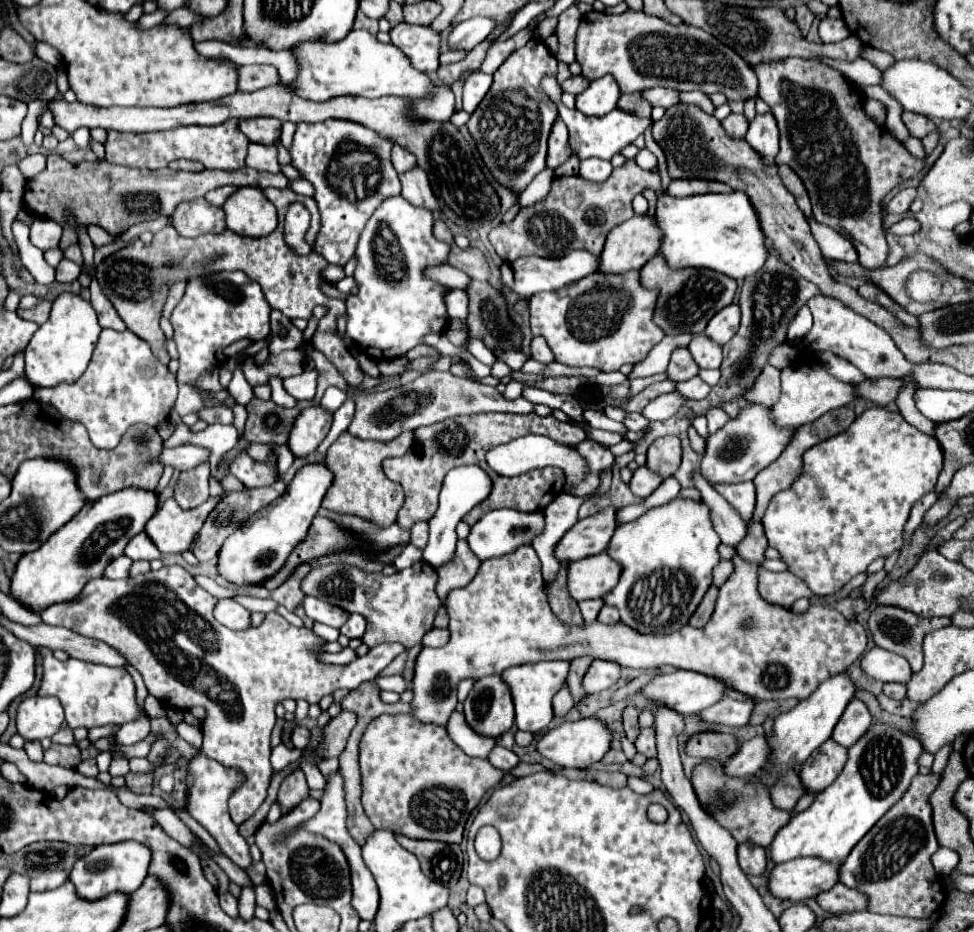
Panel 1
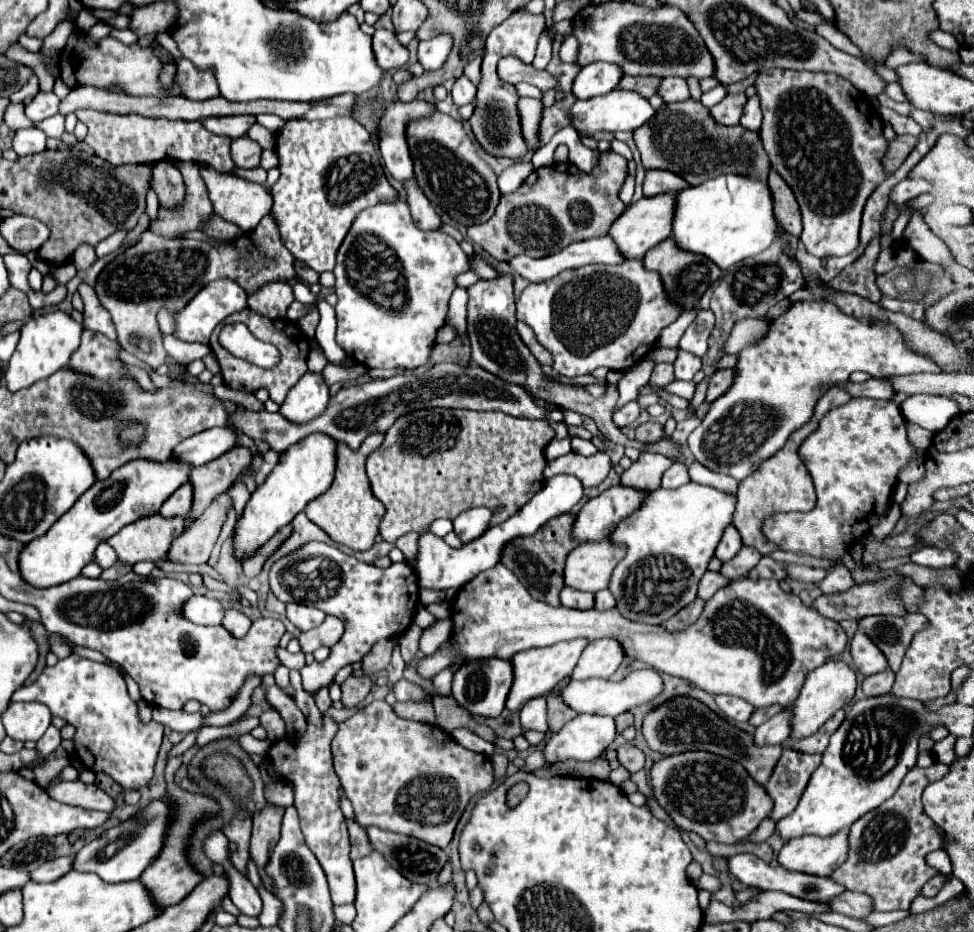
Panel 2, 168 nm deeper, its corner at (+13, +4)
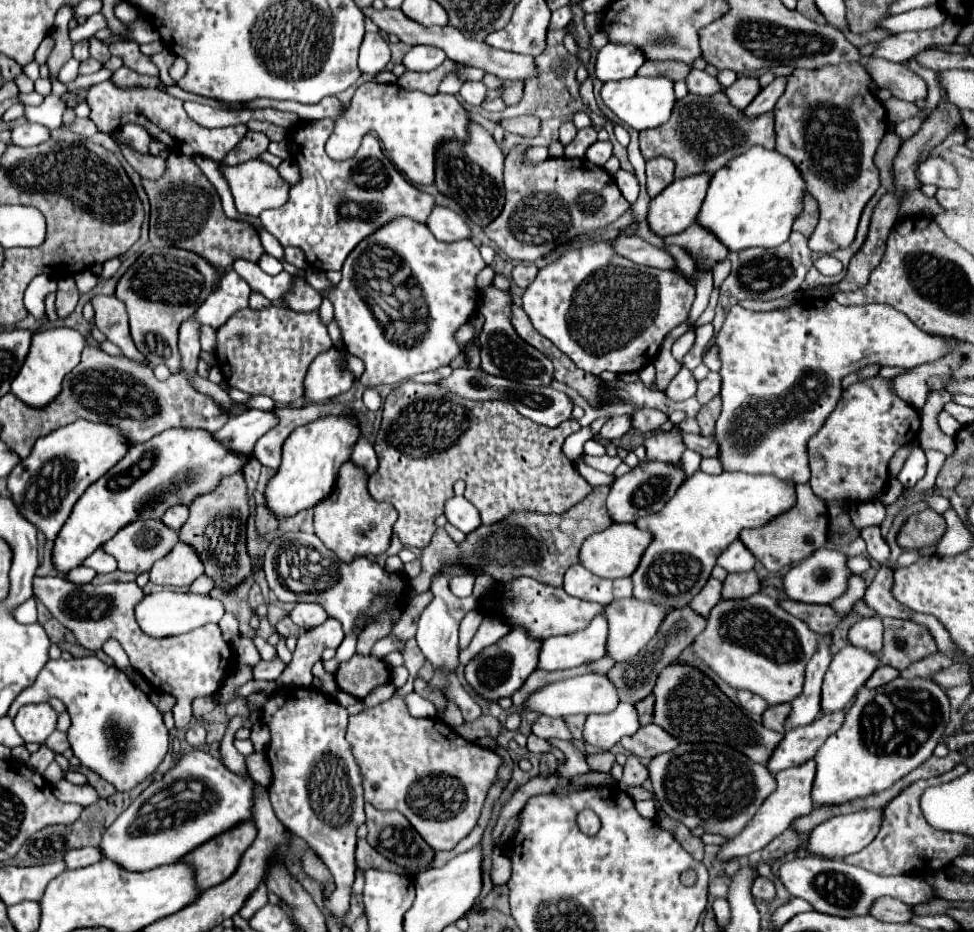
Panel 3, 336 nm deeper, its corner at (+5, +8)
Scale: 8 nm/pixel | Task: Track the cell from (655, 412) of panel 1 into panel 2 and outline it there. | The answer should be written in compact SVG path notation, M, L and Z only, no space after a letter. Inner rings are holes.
M633 399L633 401L629 401L625 407L621 407L619 411L615 411L615 415L613 415L613 421L615 421L615 425L617 427L627 427L627 425L631 425L637 417L639 417L639 413L641 413L641 405L639 405L639 401L637 399Z

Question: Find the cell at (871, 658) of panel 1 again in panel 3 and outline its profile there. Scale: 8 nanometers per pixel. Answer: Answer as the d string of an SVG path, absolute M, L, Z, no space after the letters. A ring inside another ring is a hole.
M867 617L867 619L857 621L849 629L849 641L851 641L851 645L865 647L865 649L873 651L875 655L879 655L881 647L883 647L883 623L881 623L881 619Z

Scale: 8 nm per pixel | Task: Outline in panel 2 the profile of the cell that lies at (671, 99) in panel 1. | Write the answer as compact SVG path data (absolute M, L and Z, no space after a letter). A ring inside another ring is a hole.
M667 77L661 81L657 95L665 99L665 103L675 103L675 101L685 101L689 99L689 89L685 79L679 77Z

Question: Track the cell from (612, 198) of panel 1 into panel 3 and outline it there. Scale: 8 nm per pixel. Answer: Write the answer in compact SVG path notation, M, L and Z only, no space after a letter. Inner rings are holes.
M515 145L505 157L503 177L505 207L501 215L485 227L485 235L495 241L507 257L517 261L533 263L571 237L607 227L631 207L615 179L587 159L549 157L539 163L523 163L519 145Z

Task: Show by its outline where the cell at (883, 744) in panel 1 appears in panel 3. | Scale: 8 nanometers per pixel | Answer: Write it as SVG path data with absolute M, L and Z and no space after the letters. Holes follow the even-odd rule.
M897 677L877 689L861 687L845 721L815 753L817 775L813 783L813 803L849 803L875 791L891 787L927 761L935 745L945 735L949 723L949 697L931 679ZM907 711L907 721L897 721Z

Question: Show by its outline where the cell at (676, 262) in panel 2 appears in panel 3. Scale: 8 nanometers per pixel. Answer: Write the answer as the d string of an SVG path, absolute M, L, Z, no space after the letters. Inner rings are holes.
M699 223L689 225L689 229L677 233L677 235L669 235L663 239L667 245L679 245L683 249L687 249L693 257L697 253L697 257L709 257L713 261L725 259L729 249L705 227L701 227Z

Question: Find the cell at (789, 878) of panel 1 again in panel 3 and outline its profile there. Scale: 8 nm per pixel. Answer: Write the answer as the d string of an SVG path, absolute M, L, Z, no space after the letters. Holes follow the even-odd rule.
M883 807L853 811L853 813L845 813L845 815L835 815L835 817L823 821L821 825L817 825L817 827L811 831L807 851L809 851L811 855L825 857L825 859L847 857L847 855L851 855L851 853L861 851L865 845L869 845L869 843L875 839L875 835L879 833L881 825L883 825Z

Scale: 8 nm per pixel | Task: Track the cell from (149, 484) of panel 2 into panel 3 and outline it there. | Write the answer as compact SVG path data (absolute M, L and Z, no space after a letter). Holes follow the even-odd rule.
M167 429L141 445L133 445L105 477L85 489L81 501L73 507L65 529L55 539L55 567L65 573L79 567L125 525L143 519L161 519L169 507L189 505L195 497L211 493L223 477L243 471L247 461L249 457L241 457L241 453L229 453L205 429Z

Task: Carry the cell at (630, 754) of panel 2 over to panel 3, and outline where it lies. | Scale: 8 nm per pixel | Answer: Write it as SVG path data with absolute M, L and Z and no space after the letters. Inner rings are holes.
M629 755L627 763L625 763L625 771L623 771L623 779L619 781L619 787L623 791L627 791L629 787L641 787L647 779L647 767L639 763L637 757Z

